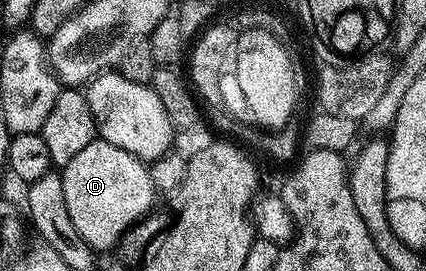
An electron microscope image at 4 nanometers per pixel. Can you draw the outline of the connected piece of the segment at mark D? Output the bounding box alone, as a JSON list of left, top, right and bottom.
[61,140,156,252]

